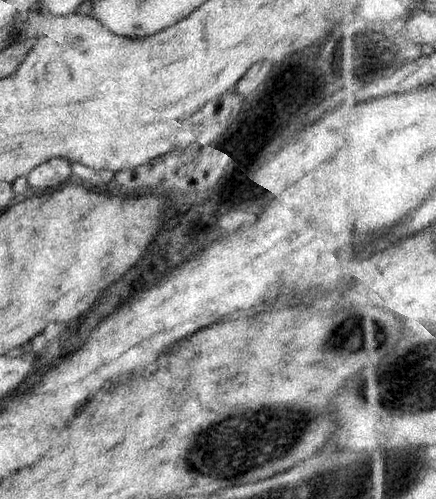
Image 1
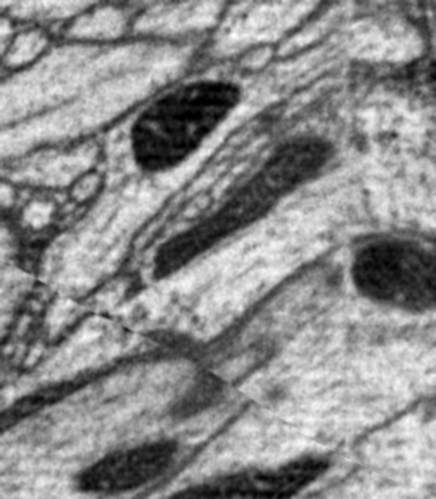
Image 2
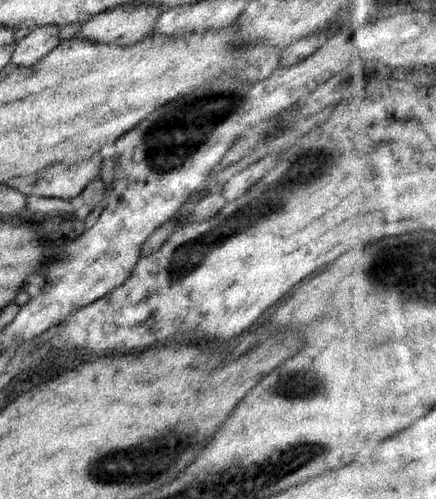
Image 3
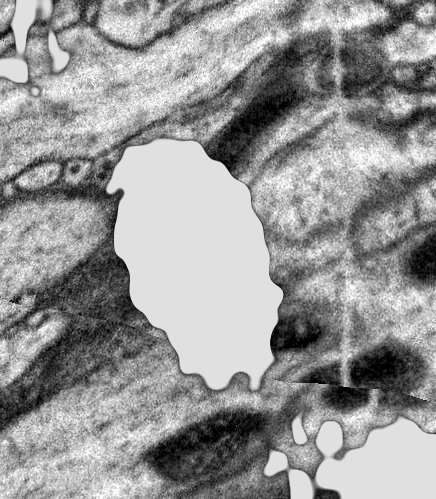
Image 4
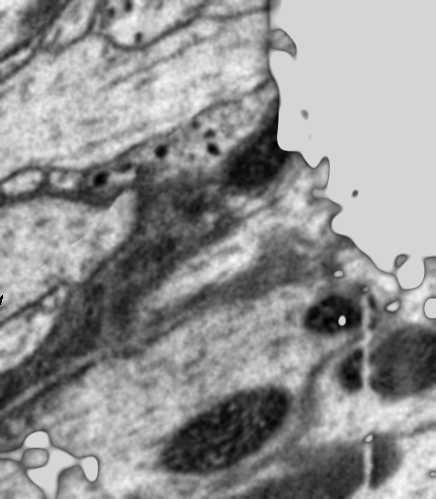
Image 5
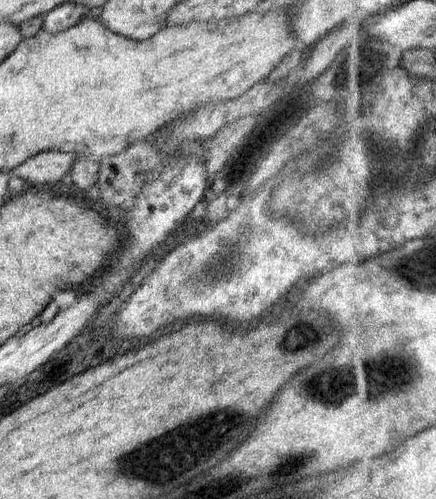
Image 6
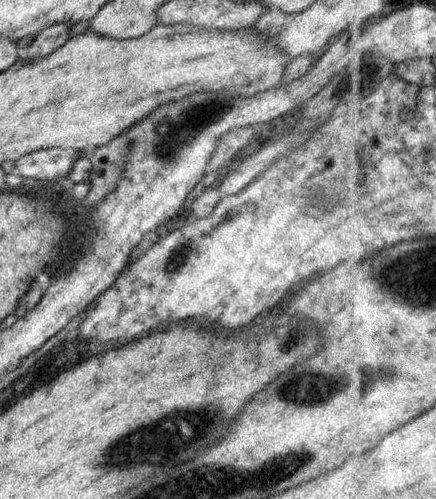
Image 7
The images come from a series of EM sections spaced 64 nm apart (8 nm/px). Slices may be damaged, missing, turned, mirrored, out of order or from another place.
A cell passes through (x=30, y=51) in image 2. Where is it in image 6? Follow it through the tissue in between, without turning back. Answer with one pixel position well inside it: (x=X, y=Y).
(x=66, y=16)

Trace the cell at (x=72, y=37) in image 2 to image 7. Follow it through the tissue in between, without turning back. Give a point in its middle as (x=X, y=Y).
(x=130, y=15)

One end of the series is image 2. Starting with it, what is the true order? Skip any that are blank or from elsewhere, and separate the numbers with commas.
2, 3, 7, 6, 4, 5, 1

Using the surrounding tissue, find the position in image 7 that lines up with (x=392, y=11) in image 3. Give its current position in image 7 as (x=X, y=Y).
(x=387, y=8)

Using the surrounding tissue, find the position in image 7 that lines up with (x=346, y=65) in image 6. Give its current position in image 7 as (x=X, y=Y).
(x=348, y=74)

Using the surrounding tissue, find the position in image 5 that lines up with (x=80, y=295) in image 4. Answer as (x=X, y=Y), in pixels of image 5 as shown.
(x=105, y=290)

